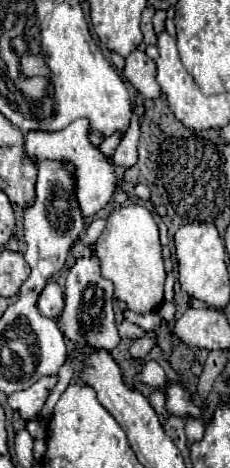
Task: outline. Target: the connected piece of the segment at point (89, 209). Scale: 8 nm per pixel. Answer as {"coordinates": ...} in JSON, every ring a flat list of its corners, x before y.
{"coordinates":[[73,122,63,132,29,132,25,134,25,152,35,160,69,160,77,170,77,200,85,218,95,216,111,200,111,194,117,186,117,176,113,172,113,162,105,158,97,146,91,146,89,140,89,122]]}

